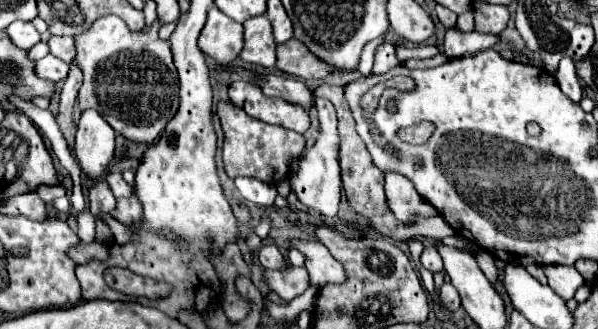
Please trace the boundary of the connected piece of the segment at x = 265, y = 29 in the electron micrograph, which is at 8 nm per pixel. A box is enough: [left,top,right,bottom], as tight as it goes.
[240,16,276,68]

